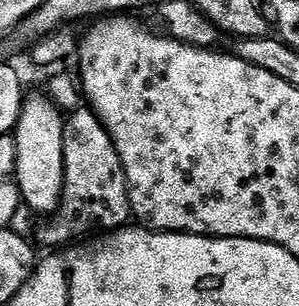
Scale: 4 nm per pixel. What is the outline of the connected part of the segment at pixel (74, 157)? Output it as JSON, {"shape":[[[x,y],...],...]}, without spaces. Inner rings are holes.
{"shape":[[[81,107],[68,114],[63,159],[65,182],[61,202],[49,219],[53,221],[47,222],[41,229],[42,243],[53,245],[49,247],[65,247],[94,231],[112,231],[128,226],[131,221],[129,185],[125,182],[119,151],[103,122],[88,108]]]}

